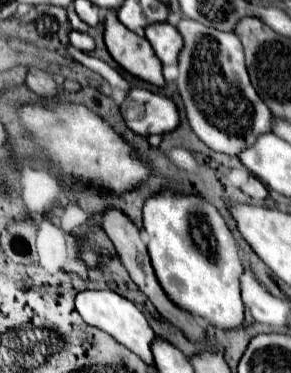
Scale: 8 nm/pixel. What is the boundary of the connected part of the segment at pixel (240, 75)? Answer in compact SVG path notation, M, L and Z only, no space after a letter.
M181 18L177 30L183 36L183 48L177 60L177 88L185 104L187 120L211 150L237 158L261 134L271 132L275 118L251 86L241 40L235 32L221 32L191 18Z

